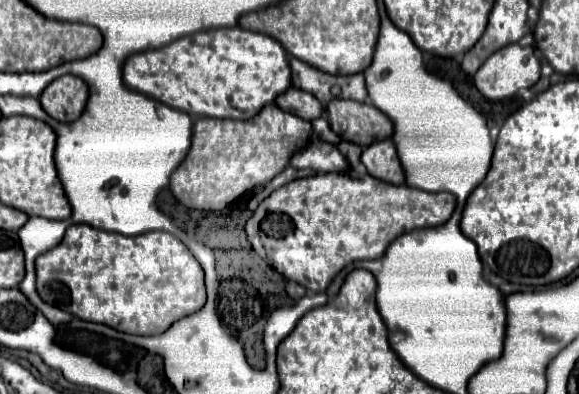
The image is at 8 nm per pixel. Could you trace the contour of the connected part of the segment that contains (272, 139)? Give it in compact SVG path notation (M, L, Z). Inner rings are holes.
M275 103L265 105L247 121L197 117L193 121L189 153L173 171L169 189L175 199L189 209L219 211L239 195L269 183L277 173L281 173L297 147L305 147L309 135L309 121L281 111Z

